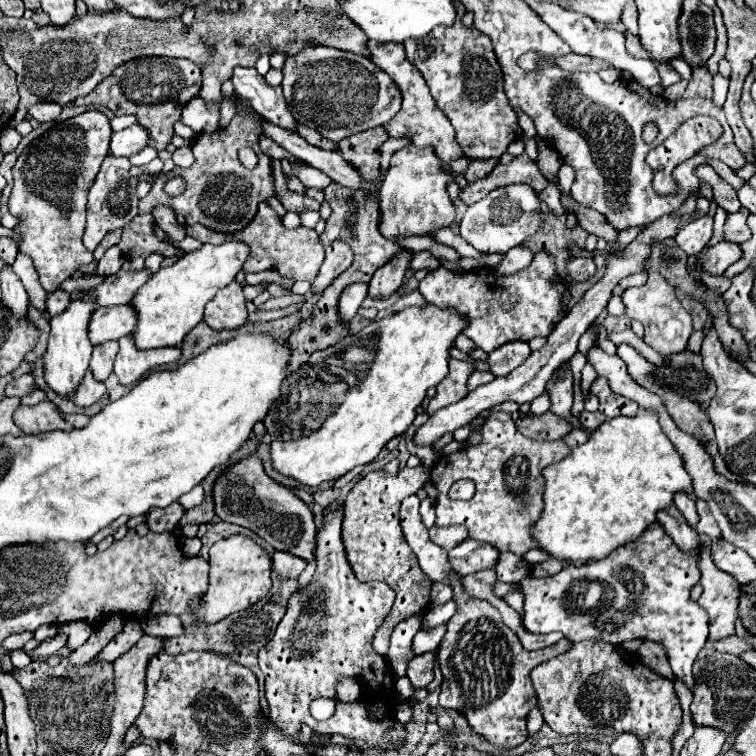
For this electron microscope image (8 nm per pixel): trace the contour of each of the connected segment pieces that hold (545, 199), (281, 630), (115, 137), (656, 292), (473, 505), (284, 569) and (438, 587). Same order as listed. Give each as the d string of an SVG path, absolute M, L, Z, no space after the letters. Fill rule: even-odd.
M550 184L546 189L538 194L541 203L545 203L548 211L552 211L554 215L561 215L564 209L560 202L560 194L555 184Z
M336 501L324 509L322 527L318 531L318 539L316 539L316 543L318 543L316 565L318 567L314 573L314 581L310 583L308 589L296 591L292 595L292 599L288 603L288 611L286 611L284 619L280 621L274 637L258 653L260 669L266 677L266 699L270 705L270 717L276 721L276 725L280 729L284 729L290 735L298 733L300 725L308 725L320 733L330 733L330 735L340 733L344 737L350 737L352 741L364 741L368 747L376 747L376 749L390 749L390 745L400 747L404 741L404 727L394 717L400 697L394 693L394 683L392 683L394 677L392 677L392 671L386 667L386 659L372 651L372 637L392 609L394 591L386 583L380 583L380 581L360 583L354 577L352 567L348 565L348 559L344 553L344 543L342 543L342 511L344 511L344 505L340 501ZM340 675L350 675L350 677L356 677L358 681L362 681L362 685L366 687L366 697L360 699L358 703L338 703L336 701L334 715L328 721L316 721L310 715L310 709L308 709L310 703L318 697L336 699L334 681ZM374 701L382 701L388 707L388 715L384 721L374 723L368 719L366 705L374 703Z
M132 125L128 129L112 133L112 143L110 143L110 153L116 157L132 157L144 147L148 147L148 129L142 125Z
M648 273L648 281L642 287L636 287L634 291L624 291L622 293L624 301L624 315L630 321L640 321L644 325L644 341L656 349L660 355L670 355L686 349L688 337L692 333L692 317L690 313L680 305L676 299L674 289L664 281L662 275L658 273Z
M492 413L482 425L480 445L444 455L434 465L432 483L440 491L440 497L436 499L436 525L464 525L468 537L490 537L490 545L520 557L530 549L538 549L536 541L532 541L532 525L538 521L544 507L542 469L568 455L570 447L564 441L532 441L514 429L514 421L508 413ZM466 477L476 483L476 495L470 501L450 501L446 497L450 485Z
M274 551L272 565L280 577L298 577L306 569L304 559L282 551Z
M434 583L432 585L432 601L428 605L428 609L434 609L436 605L442 605L453 598L453 591L446 583Z

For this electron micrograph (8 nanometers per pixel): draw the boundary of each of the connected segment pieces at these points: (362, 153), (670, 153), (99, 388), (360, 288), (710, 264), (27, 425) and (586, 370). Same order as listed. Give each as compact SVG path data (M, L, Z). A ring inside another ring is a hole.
M382 127L368 129L364 133L356 133L338 143L342 157L358 171L364 181L378 181L382 177L380 171L380 145L388 139Z
M700 115L700 117L692 117L688 121L684 121L664 143L660 143L658 147L654 147L648 155L646 155L646 163L654 169L654 189L660 193L660 195L668 195L677 192L678 186L672 177L672 171L676 165L680 165L682 161L698 155L704 147L716 143L720 137L722 137L724 129L722 125L712 119L712 117L706 117L706 115Z
M88 369L88 373L84 375L84 381L78 385L76 395L72 395L72 399L74 399L74 403L78 407L88 407L88 405L96 403L104 393L106 393L104 383L102 381L94 381L92 371Z
M352 283L342 291L338 301L338 315L344 325L352 321L360 303L366 299L366 295L368 295L368 283Z
M720 241L718 245L710 247L706 257L704 257L704 269L710 271L712 275L722 275L732 263L742 259L744 251L740 249L740 243L730 243L730 241Z
M42 401L40 405L34 407L20 405L14 413L14 421L26 435L38 435L54 429L62 431L72 429L72 425L62 417L60 409L52 401Z
M587 362L587 364L582 370L582 381L581 381L581 390L584 399L586 398L586 395L589 393L590 386L597 376L598 375L594 370L594 368Z

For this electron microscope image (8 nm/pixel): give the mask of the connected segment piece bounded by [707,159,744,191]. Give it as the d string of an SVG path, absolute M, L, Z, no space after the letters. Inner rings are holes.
M707 159L707 164L712 166L715 171L724 179L728 181L736 191L738 191L744 183L744 180L738 177L735 172L725 163L717 159Z

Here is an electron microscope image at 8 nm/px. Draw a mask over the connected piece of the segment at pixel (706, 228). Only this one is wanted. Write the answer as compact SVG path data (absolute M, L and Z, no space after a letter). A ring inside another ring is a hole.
M708 217L696 219L694 223L682 227L680 233L676 233L676 243L688 255L698 255L704 249L704 245L710 241L712 227L714 223L708 223Z

